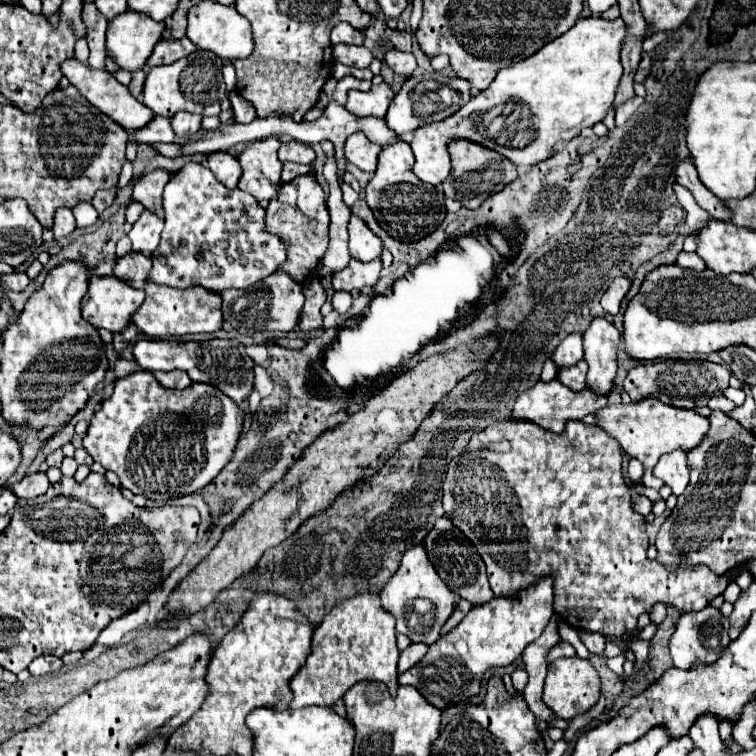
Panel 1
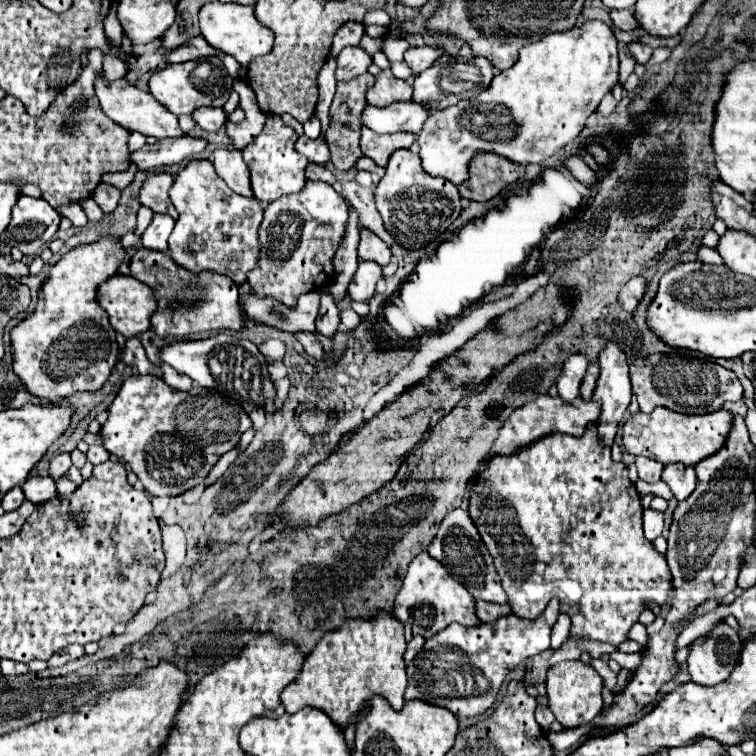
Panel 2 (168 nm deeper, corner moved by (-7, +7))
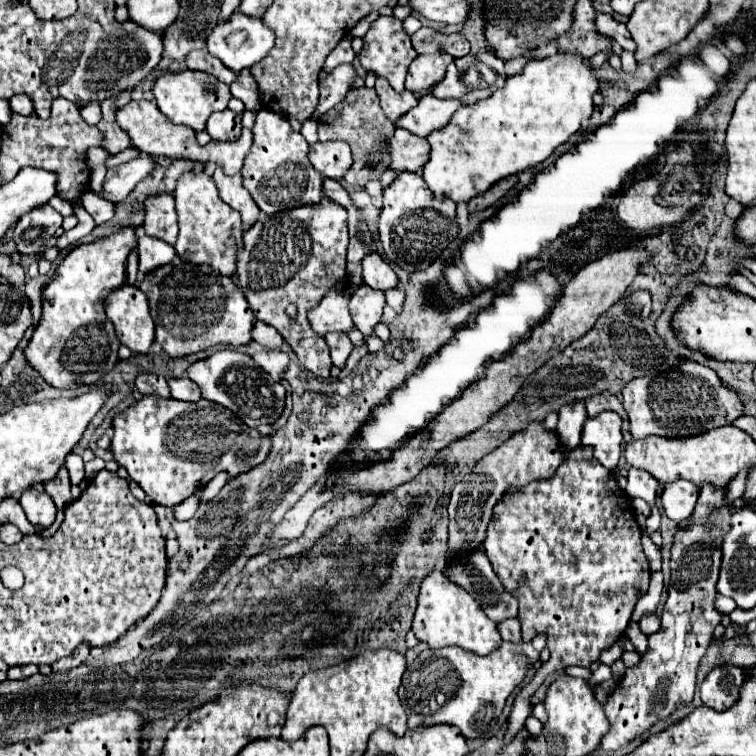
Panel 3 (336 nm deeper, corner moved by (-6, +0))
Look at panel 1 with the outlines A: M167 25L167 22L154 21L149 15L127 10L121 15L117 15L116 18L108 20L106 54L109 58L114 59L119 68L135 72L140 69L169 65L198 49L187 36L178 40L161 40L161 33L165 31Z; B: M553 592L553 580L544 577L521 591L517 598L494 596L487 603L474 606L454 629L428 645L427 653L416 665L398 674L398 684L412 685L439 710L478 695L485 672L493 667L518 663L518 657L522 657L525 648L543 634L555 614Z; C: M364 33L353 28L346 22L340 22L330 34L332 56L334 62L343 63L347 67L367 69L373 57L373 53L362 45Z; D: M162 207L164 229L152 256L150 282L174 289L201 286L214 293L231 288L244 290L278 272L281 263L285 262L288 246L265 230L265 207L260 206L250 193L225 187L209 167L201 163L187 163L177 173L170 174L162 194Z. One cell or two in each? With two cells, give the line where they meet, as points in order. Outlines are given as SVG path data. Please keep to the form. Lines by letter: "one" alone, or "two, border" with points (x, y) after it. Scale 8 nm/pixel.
A: two, border (160, 40), (152, 48), (145, 64), (146, 68)
B: one
C: two, border (361, 45), (339, 43), (332, 48)
D: one

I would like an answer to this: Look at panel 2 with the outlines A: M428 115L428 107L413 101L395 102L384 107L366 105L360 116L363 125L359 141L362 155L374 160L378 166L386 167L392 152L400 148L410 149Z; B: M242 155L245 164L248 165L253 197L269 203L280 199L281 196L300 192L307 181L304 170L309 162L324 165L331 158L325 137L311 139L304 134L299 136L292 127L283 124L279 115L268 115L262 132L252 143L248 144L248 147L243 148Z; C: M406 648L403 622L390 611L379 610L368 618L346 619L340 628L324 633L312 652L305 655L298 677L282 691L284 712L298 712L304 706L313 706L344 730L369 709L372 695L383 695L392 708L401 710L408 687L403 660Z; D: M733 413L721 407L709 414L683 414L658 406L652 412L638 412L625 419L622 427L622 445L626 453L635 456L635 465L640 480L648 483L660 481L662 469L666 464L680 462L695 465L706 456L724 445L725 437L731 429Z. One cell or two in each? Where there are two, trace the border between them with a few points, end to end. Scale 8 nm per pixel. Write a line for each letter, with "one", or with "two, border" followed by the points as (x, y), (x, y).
A: two, border (363, 127), (368, 127), (377, 133), (406, 131), (416, 135)
B: two, border (299, 137), (295, 140), (294, 148), (309, 161)
C: one
D: two, border (636, 457), (638, 455), (646, 455), (665, 464)

